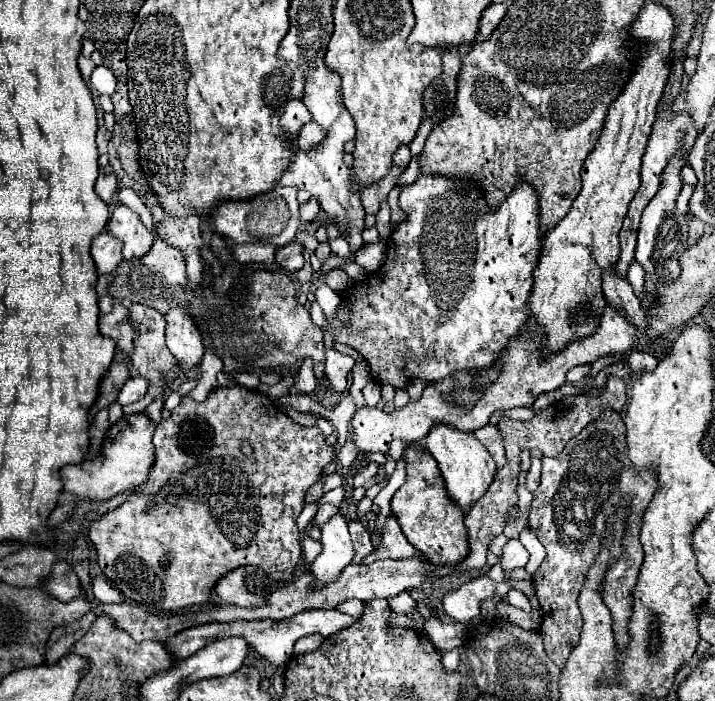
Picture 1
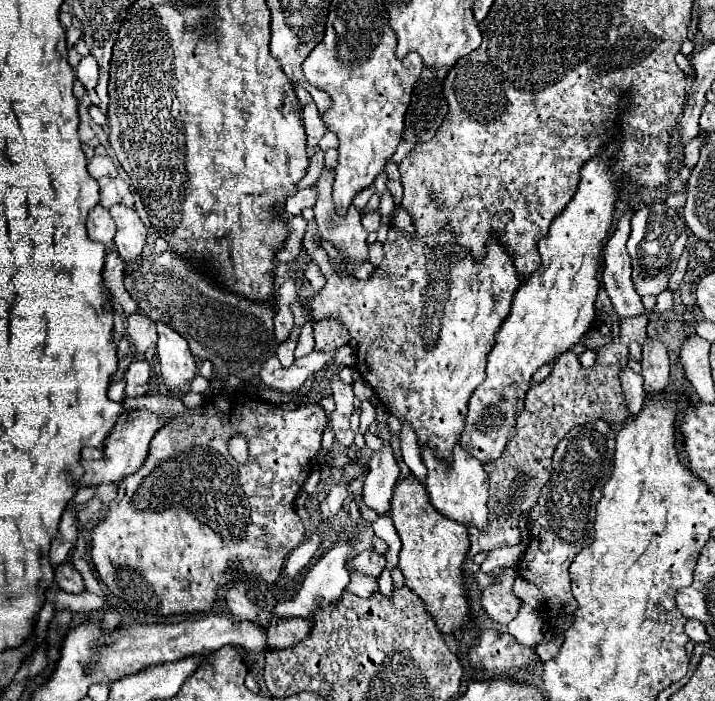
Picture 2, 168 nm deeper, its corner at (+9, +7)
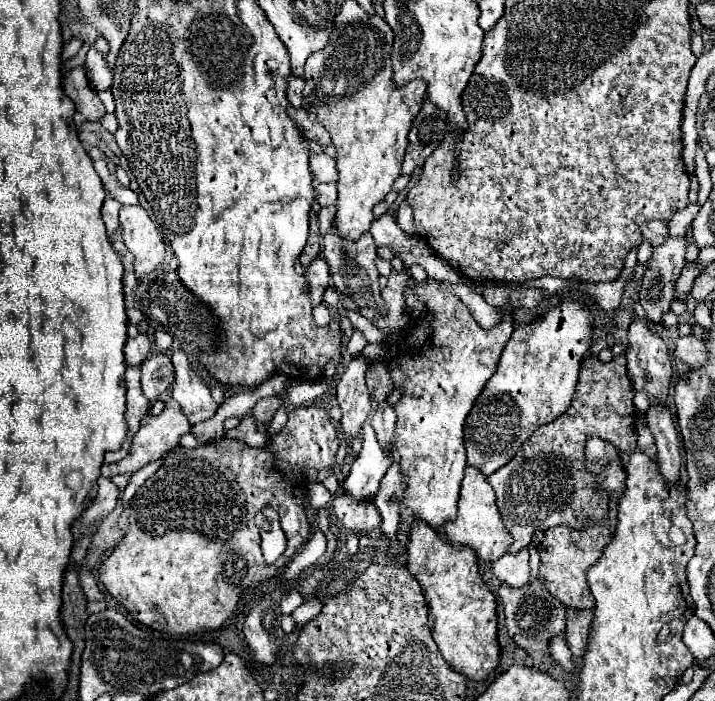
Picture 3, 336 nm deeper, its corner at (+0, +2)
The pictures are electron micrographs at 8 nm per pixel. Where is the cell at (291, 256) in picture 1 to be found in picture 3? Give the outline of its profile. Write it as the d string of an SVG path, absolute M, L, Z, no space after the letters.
M310 212L310 238L308 238L308 244L306 244L302 251L299 261L307 267L318 256L318 220L316 220L316 212Z

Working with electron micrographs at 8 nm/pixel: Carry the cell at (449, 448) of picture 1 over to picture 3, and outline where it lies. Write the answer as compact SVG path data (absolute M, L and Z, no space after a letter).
M470 466L466 468L466 476L462 480L462 490L458 500L458 516L454 522L448 522L444 526L444 534L448 542L452 542L454 546L472 548L476 552L476 558L486 564L502 558L508 552L508 546L514 542L500 518L494 488L486 482L486 478L482 476L482 472L478 472L478 468L470 468Z

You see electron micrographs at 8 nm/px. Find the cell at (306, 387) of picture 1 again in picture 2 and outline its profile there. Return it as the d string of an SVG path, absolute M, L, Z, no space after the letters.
M307 321L302 329L297 342L295 354L308 354L314 350L313 323Z

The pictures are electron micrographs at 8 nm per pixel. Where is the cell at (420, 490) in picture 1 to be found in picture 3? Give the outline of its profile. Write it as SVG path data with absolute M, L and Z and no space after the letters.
M416 520L410 528L410 544L406 546L406 568L422 588L428 604L430 630L444 660L452 670L470 680L486 680L500 664L500 646L496 640L496 598L478 572L474 550L450 544L428 524Z

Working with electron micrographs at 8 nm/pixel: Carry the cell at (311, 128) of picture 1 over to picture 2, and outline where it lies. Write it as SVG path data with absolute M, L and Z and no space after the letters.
M309 103L301 111L301 119L303 119L303 127L307 131L307 145L309 145L309 149L313 149L313 147L317 147L319 139L325 135L325 125L323 125L323 121L319 117L319 111L313 103Z

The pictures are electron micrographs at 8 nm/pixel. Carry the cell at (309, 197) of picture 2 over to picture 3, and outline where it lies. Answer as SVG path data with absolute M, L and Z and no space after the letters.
M336 182L318 184L316 186L316 194L318 194L320 206L332 206L336 202Z

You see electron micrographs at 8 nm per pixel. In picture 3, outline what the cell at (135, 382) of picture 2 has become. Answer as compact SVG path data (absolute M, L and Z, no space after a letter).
M154 352L150 358L146 358L140 370L142 370L142 390L150 402L154 402L156 396L164 394L174 380L170 356L162 352Z

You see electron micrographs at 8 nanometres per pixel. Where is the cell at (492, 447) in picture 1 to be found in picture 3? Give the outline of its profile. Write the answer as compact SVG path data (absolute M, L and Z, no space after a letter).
M564 300L558 308L532 324L518 326L508 340L494 376L476 398L464 424L464 448L468 466L490 476L510 462L518 448L542 424L552 422L570 408L578 382L578 370L590 348L592 316L582 304Z

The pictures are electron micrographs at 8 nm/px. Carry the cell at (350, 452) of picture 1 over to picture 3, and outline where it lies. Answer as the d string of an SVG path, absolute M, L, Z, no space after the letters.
M364 356L352 358L338 380L336 400L342 408L342 428L348 438L356 438L370 412L370 392L366 388L368 360Z

